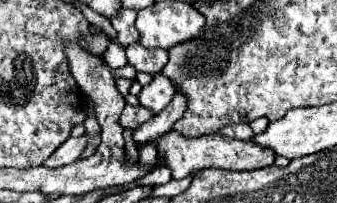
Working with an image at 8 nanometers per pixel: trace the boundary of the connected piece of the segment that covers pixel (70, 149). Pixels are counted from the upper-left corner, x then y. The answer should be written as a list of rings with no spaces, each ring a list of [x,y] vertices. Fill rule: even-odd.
[[[81,135],[81,137],[69,137],[63,145],[59,145],[59,149],[55,149],[55,153],[43,163],[45,167],[63,167],[67,163],[73,163],[81,157],[81,153],[85,151],[89,143],[89,137],[87,135]]]

